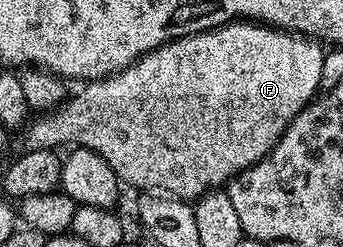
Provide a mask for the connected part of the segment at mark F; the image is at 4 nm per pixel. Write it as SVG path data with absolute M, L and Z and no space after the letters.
M238 20L229 22L226 26L216 26L214 30L205 30L202 34L187 34L184 38L174 38L160 46L158 50L152 50L137 59L125 70L118 70L116 74L108 78L99 78L90 81L77 95L70 97L68 101L57 107L52 112L45 112L41 118L30 121L24 131L25 150L57 150L64 142L76 143L78 147L94 150L117 174L118 179L126 187L141 186L145 192L164 192L174 198L196 200L208 194L210 190L222 189L236 174L241 174L248 166L255 165L260 158L266 158L273 145L283 136L283 132L295 120L295 116L304 110L310 102L319 94L319 76L323 72L323 60L326 51L322 43L310 40L300 34L294 34L287 30L278 30L275 26L258 24L252 20Z

